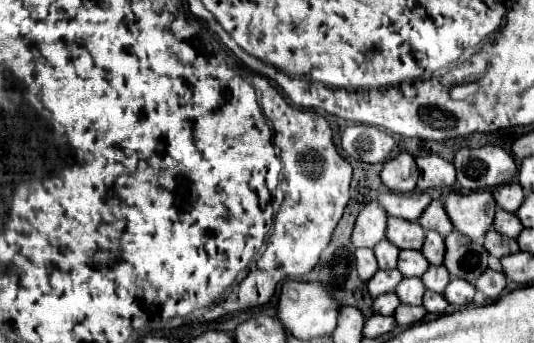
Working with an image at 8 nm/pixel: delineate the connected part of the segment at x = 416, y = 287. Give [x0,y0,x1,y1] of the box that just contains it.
[395,277,425,305]

